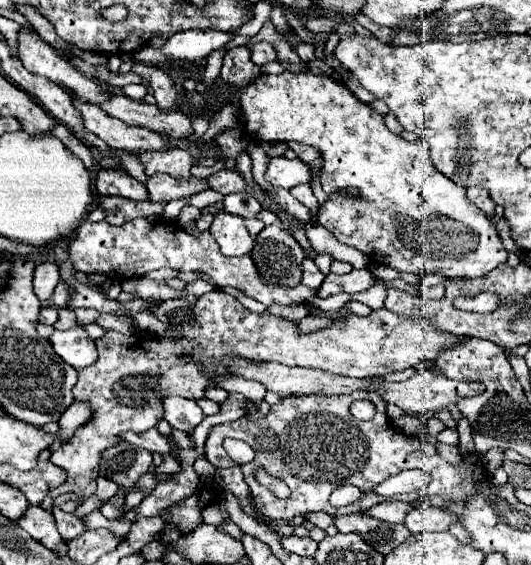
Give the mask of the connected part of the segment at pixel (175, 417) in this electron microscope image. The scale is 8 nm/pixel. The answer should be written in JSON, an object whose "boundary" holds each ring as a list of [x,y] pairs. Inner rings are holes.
{"boundary":[[[164,395],[162,405],[164,405],[164,419],[174,429],[180,429],[184,433],[190,433],[204,419],[202,409],[192,399],[182,399],[178,395]]]}

